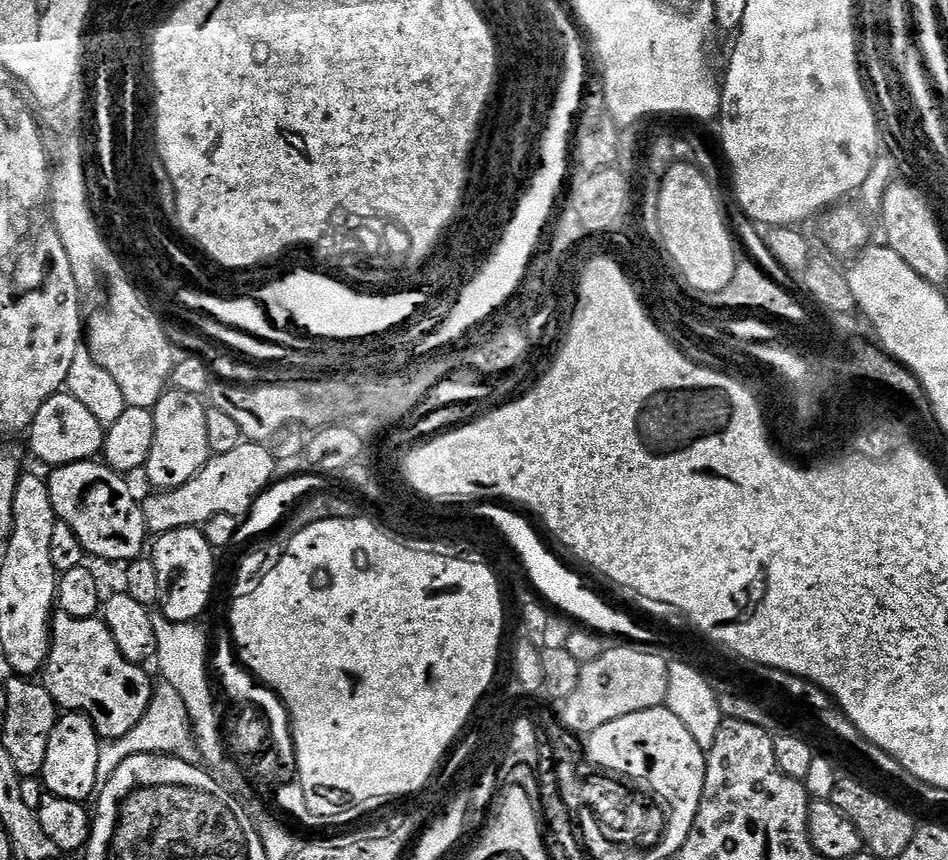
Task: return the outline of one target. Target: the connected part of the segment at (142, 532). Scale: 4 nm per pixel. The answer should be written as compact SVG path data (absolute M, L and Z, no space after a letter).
M95 458L53 467L46 479L57 517L78 534L78 542L82 542L87 555L121 562L139 560L145 555L150 524L121 473Z

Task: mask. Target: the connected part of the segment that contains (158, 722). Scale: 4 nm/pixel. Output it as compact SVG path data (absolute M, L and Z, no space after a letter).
M159 681L153 689L151 702L147 712L141 718L138 726L128 731L120 739L103 741L99 750L98 771L95 779L95 793L101 792L109 784L114 770L128 757L140 755L163 755L177 757L187 765L201 767L204 758L195 742L194 731L188 710L179 692L166 681Z

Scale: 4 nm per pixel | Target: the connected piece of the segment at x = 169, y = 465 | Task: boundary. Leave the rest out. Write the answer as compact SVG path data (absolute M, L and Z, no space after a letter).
M175 390L165 391L154 409L154 446L150 446L150 458L146 465L148 480L156 490L177 488L199 474L210 459L206 438L205 401L194 394Z

